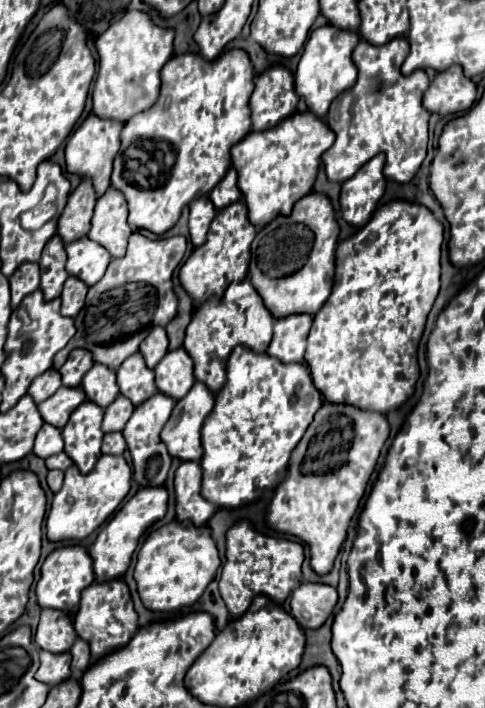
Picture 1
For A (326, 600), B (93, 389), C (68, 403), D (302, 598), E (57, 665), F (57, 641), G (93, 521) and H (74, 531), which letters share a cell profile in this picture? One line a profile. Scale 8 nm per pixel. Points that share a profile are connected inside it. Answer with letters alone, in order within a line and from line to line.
A D
B
C
E
F
G H

